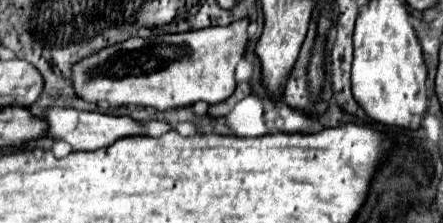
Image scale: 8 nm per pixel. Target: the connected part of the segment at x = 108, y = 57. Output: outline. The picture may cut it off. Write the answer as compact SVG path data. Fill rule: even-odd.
M239 19L227 27L207 27L199 31L161 35L149 39L131 37L91 57L85 57L77 65L73 65L73 87L81 99L91 103L107 101L109 105L143 105L143 107L153 107L157 111L185 107L195 101L205 101L209 105L221 103L227 97L231 97L237 87L235 67L243 59L249 43L247 27L249 27L249 19Z

